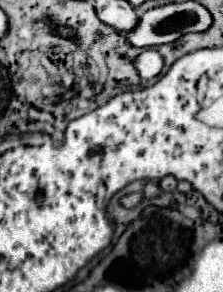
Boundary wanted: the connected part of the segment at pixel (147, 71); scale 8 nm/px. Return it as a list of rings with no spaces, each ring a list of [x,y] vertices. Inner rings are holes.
[[[146,49],[138,59],[136,59],[136,69],[142,79],[152,79],[160,75],[164,67],[164,59],[156,49]]]

